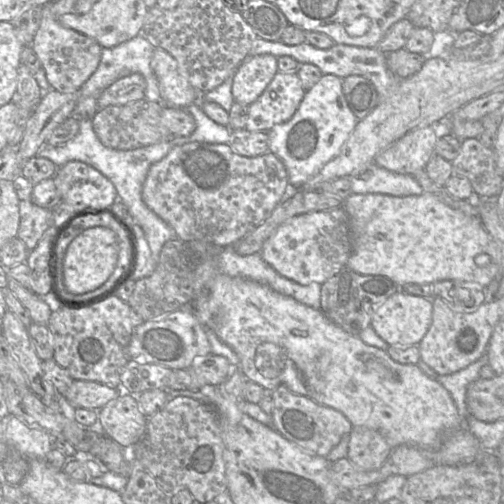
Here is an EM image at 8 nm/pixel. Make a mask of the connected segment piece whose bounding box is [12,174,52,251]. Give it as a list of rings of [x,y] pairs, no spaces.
[[[22,174],[16,176],[12,182],[19,199],[20,223],[17,237],[32,251],[48,228],[52,227],[52,210],[33,203],[34,185]]]

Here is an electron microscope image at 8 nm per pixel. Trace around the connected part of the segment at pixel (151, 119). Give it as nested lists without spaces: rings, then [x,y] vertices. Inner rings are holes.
[[[145,99],[130,102],[130,103],[127,103],[125,105],[111,105],[111,106],[108,106],[108,107],[102,109],[102,110],[97,111],[91,121],[92,121],[94,131],[95,131],[96,135],[98,136],[98,138],[100,139],[100,141],[102,142],[103,145],[105,145],[108,148],[112,148],[112,149],[116,149],[116,150],[134,150],[134,149],[137,149],[137,148],[142,148],[142,147],[149,146],[149,145],[152,145],[152,144],[156,144],[156,143],[159,143],[159,142],[169,141],[173,137],[182,137],[182,136],[174,136],[162,123],[161,112],[162,112],[162,109],[163,109],[164,106],[165,105],[162,105],[161,102],[152,102],[152,101],[148,101],[148,100],[145,100]]]

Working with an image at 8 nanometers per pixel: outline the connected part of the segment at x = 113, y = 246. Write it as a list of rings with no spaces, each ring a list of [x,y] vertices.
[[[93,227],[82,231],[69,245],[64,258],[63,275],[66,290],[84,295],[103,286],[115,270],[119,257],[119,242],[113,230]]]

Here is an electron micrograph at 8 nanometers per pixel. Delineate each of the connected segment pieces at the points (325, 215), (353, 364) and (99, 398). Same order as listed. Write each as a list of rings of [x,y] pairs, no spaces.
[[[341,206],[289,219],[272,233],[260,254],[282,276],[302,285],[312,282],[322,285],[346,267],[351,250],[349,219]]]
[[[203,258],[196,268],[196,297],[192,301],[193,313],[205,329],[212,329],[217,336],[230,346],[240,359],[240,371],[252,382],[261,385],[268,392],[272,392],[278,386],[286,386],[291,392],[307,396],[317,403],[331,407],[343,413],[353,427],[364,427],[375,430],[383,435],[394,448],[401,444],[410,444],[422,449],[432,450],[435,454],[436,465],[463,465],[472,462],[483,451],[478,439],[464,427],[464,418],[449,392],[437,381],[427,376],[417,364],[401,364],[394,361],[386,351],[367,345],[358,336],[353,336],[330,320],[321,309],[315,309],[302,304],[294,298],[281,294],[262,283],[241,278],[232,277],[221,272],[215,258]]]
[[[73,380],[63,397],[72,408],[100,410],[113,401],[120,392],[120,388],[96,381]]]

